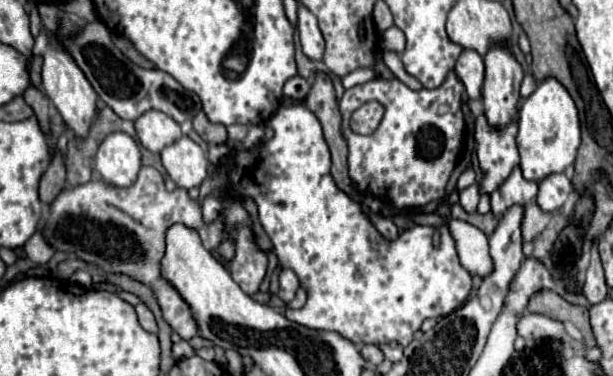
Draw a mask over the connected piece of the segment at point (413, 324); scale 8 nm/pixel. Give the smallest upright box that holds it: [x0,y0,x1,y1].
[211,105,471,347]

